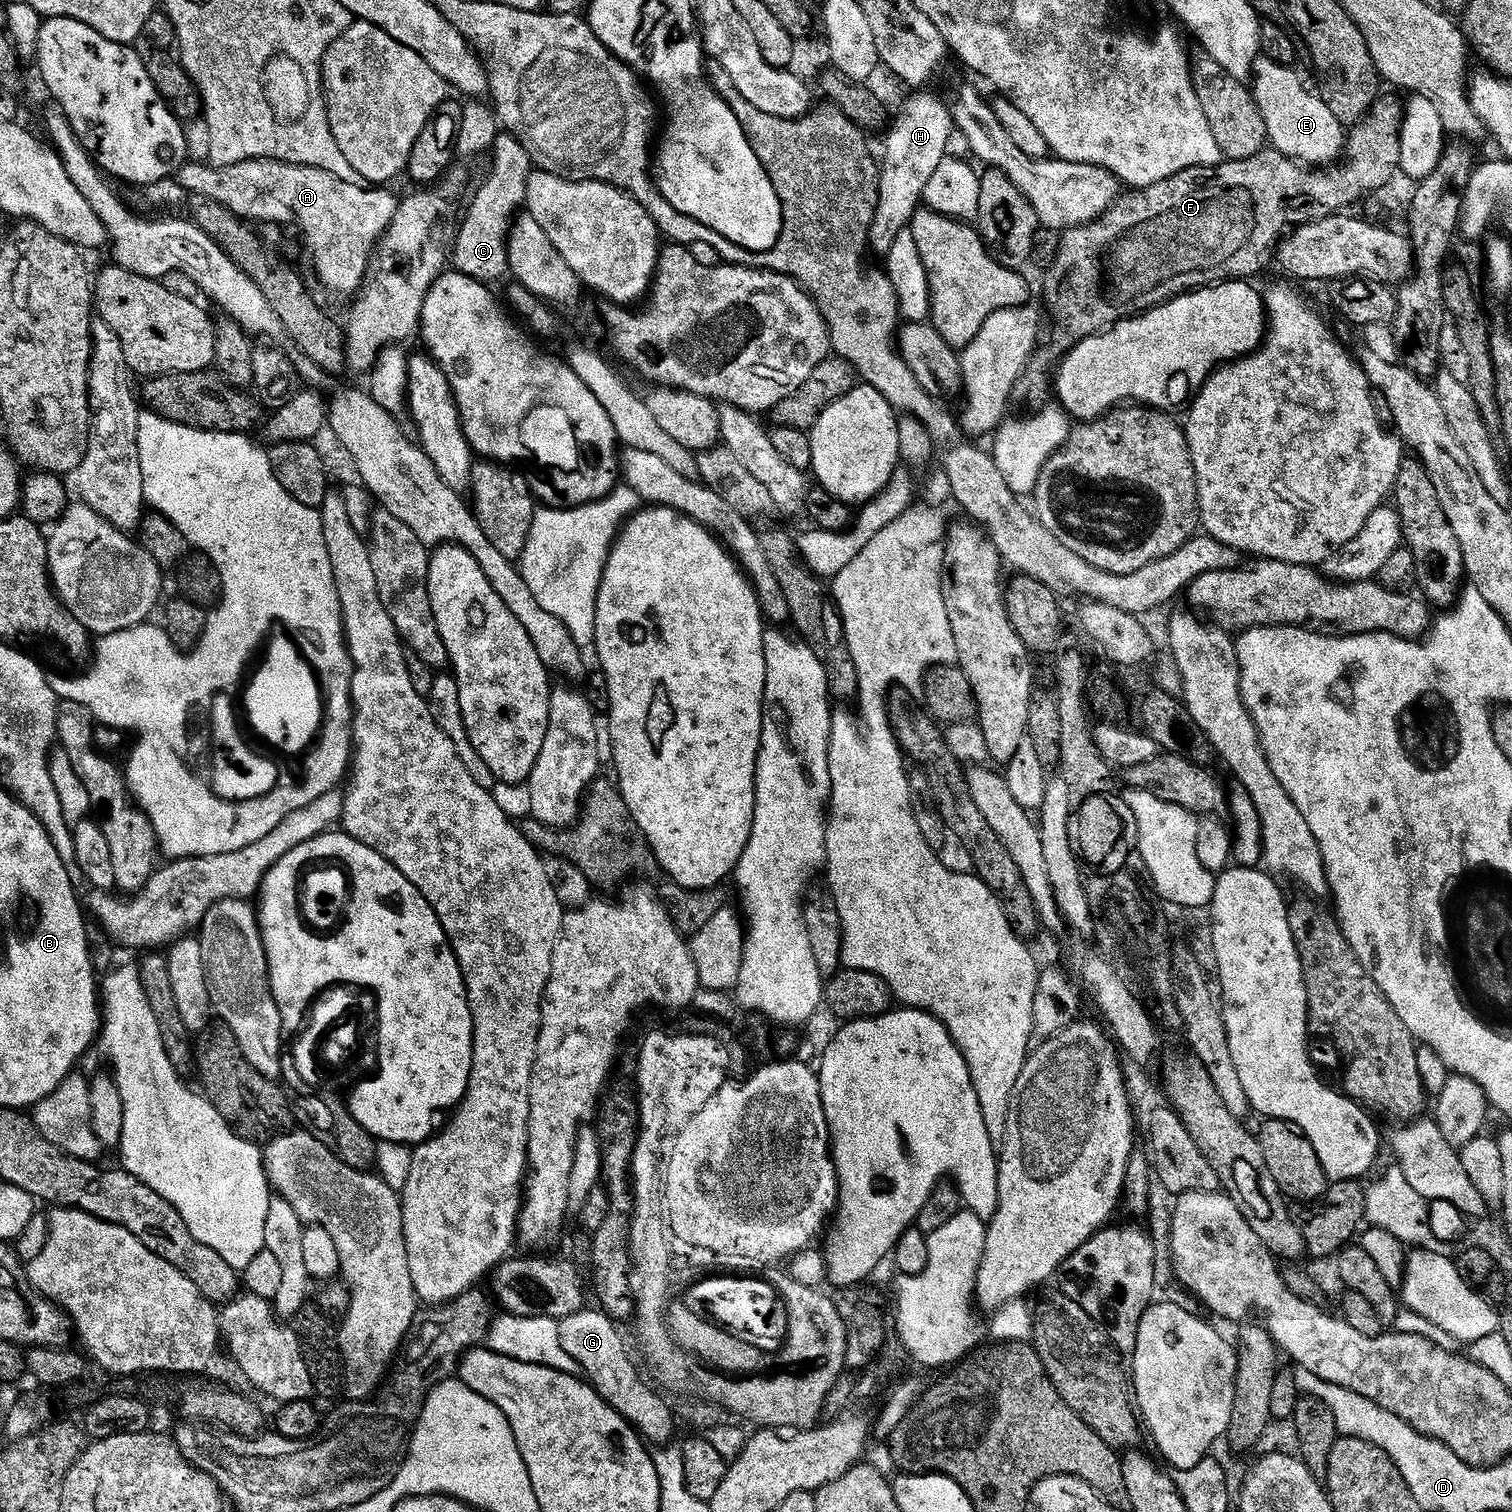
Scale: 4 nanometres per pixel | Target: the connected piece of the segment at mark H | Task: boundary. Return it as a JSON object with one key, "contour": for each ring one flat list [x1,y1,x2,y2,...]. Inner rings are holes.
{"contour":[[928,90,910,95,889,125,884,160,880,162,879,202,868,238,869,247,880,253,880,256,887,255,897,233,911,223,926,183,947,157,952,132,954,136,956,130,951,109,946,102,944,104,936,95,928,93]]}

